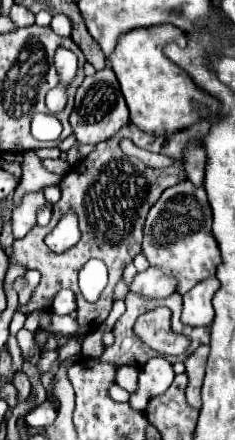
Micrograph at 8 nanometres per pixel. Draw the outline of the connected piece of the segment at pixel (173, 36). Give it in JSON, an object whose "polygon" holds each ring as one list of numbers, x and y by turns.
{"polygon":[[170,23,152,25,152,27,136,27,118,37,118,43,108,59,110,61,108,65,116,73,122,95,130,107,130,123,136,125,144,133,166,135,166,137,202,119,194,111,194,105,192,105,194,101,208,105,210,113,218,109,218,103,206,93,202,93,182,67,170,63,170,59,164,57,162,47,168,41,178,41,178,45,186,45,184,33,180,33,180,29]]}

